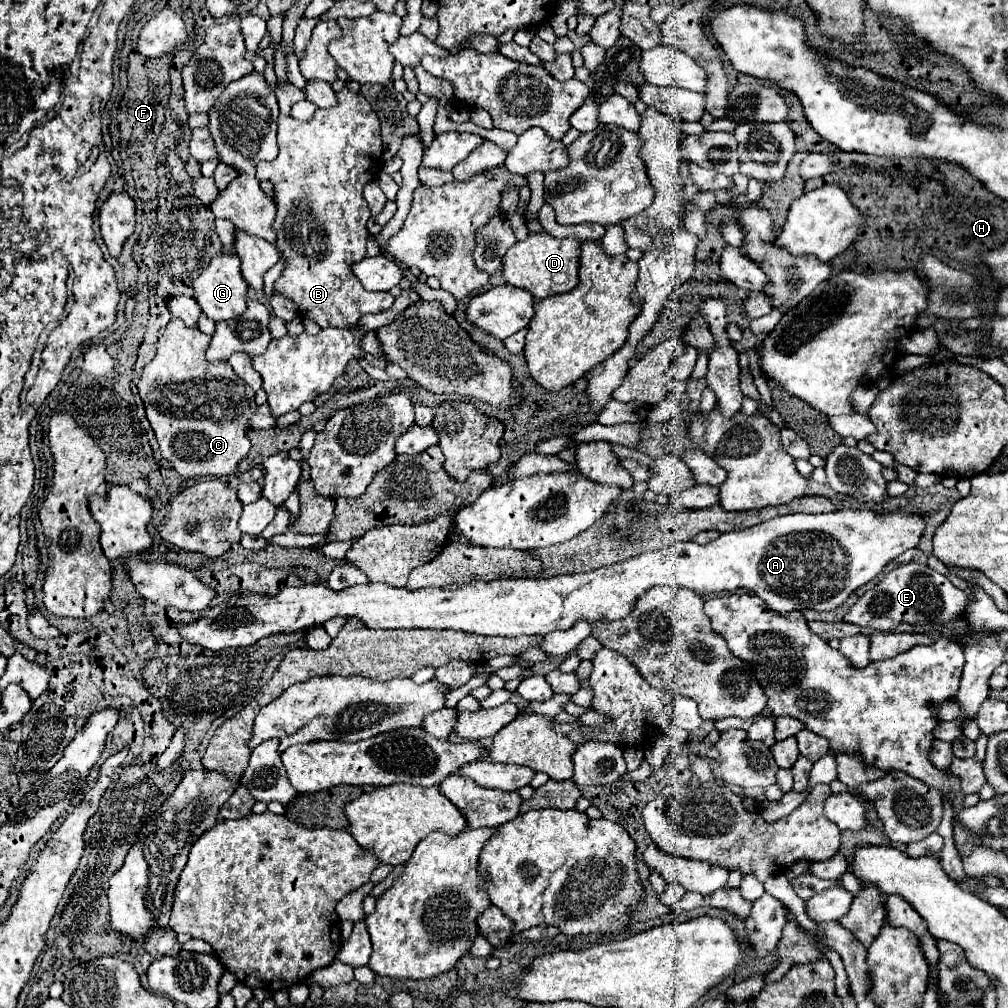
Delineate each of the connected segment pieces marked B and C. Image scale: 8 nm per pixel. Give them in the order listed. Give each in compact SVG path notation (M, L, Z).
M343 88L339 94L339 104L335 108L329 108L329 110L317 110L313 120L309 122L299 122L291 116L279 116L279 130L277 130L277 146L279 146L279 154L275 160L271 162L259 162L257 164L257 178L259 180L271 180L275 184L275 204L277 204L277 218L275 218L275 232L277 232L277 250L281 252L281 256L287 260L287 268L285 272L281 274L281 278L275 282L275 290L289 296L297 306L299 306L299 314L303 318L311 318L315 320L321 328L331 328L331 326L337 326L337 328L347 328L347 326L353 326L357 324L357 320L365 314L371 314L371 312L383 312L387 308L391 308L393 304L393 296L389 292L369 292L365 290L357 276L353 274L351 266L355 262L361 262L365 258L365 242L367 242L367 220L369 220L369 208L367 208L367 202L363 200L363 184L371 182L373 178L373 172L377 168L381 168L383 164L383 144L381 144L381 136L379 136L379 118L377 114L371 110L371 106L367 104L367 100L361 96L361 94L353 94L349 92L349 88Z
M171 320L157 342L155 358L145 366L137 382L145 404L149 424L159 442L161 454L183 478L227 478L235 474L237 464L247 456L251 444L247 438L249 420L257 410L255 392L243 380L229 380L229 364L211 364L205 360L211 336L197 328L187 328L181 320Z

